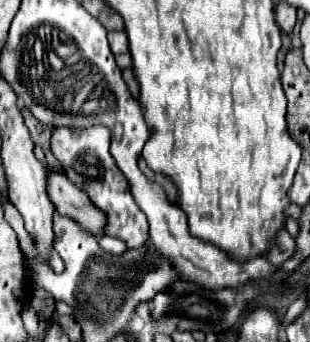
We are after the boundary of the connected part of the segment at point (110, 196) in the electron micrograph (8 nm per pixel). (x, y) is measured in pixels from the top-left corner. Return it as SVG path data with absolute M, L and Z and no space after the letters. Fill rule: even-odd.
M102 125L88 129L56 127L52 133L52 153L62 163L68 179L86 191L90 201L106 213L108 227L104 227L104 235L122 239L128 249L140 249L148 241L148 221L144 221L144 213L140 213L140 207L128 189L128 181L124 181L124 173L120 173L108 149L110 133Z

